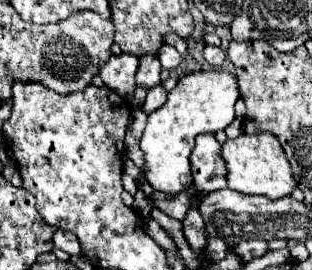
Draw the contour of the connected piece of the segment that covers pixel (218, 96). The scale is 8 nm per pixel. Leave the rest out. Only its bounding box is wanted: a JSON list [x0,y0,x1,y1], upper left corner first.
[140,69,240,195]

